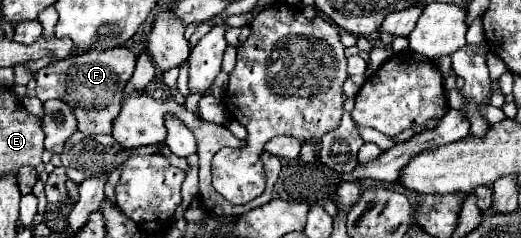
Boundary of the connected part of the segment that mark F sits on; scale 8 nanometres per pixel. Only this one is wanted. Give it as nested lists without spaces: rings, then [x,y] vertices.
[[[126,47],[108,49],[104,53],[88,51],[80,55],[72,55],[68,59],[54,61],[52,65],[40,69],[34,79],[38,83],[38,99],[44,103],[48,99],[60,101],[94,101],[94,109],[86,109],[82,105],[74,105],[72,111],[78,121],[78,131],[84,135],[110,133],[112,121],[116,113],[120,113],[120,105],[124,99],[124,87],[132,77],[136,67],[136,55]]]

